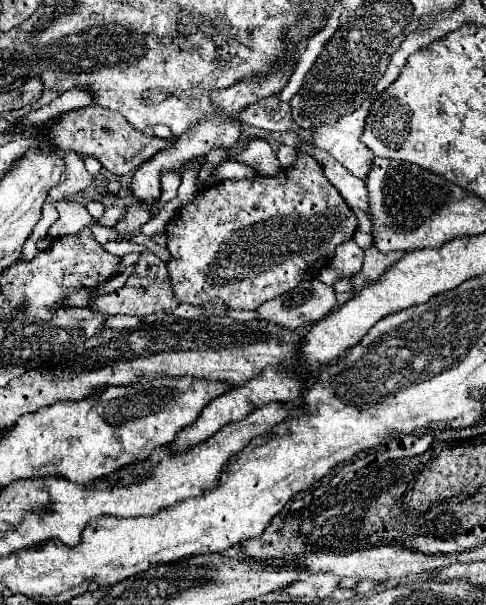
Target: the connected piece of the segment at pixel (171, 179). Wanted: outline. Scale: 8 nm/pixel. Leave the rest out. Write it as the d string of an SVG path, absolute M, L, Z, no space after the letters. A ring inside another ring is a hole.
M164 173L162 175L162 193L159 201L152 205L152 217L154 218L178 191L180 185L180 173Z

